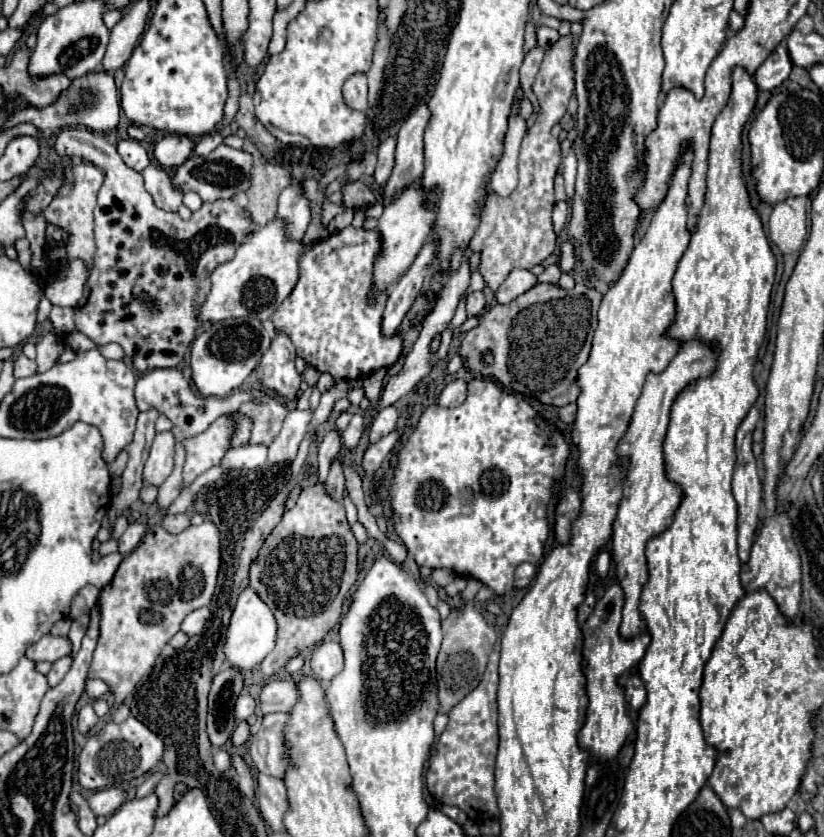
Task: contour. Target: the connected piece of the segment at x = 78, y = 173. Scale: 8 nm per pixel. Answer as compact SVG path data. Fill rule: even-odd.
M81 162L75 164L73 168L69 168L63 176L63 184L59 188L59 192L55 194L53 202L45 208L47 214L47 222L59 226L65 234L67 240L63 244L57 246L47 246L45 248L45 262L47 262L47 270L41 272L41 280L51 282L53 276L59 276L63 272L63 268L71 262L71 260L83 260L87 270L93 266L93 258L95 258L95 240L93 240L93 208L97 202L97 192L101 188L101 170L91 164L91 162Z

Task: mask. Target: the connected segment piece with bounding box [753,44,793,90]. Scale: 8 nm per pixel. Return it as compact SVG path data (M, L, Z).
M779 44L769 58L759 66L759 70L755 72L755 84L757 90L773 90L777 88L783 80L787 80L789 72L791 72L791 62L789 62L789 54L785 50L783 44Z

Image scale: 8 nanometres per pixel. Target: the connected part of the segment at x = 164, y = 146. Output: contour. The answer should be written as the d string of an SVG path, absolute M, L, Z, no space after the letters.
M167 134L155 144L153 158L161 168L169 170L181 166L181 162L185 162L191 156L191 152L193 152L193 142L187 136Z

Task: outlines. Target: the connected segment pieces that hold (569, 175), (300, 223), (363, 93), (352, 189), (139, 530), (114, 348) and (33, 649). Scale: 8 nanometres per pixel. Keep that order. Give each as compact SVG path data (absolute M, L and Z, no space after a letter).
M569 148L567 156L563 158L561 170L563 170L563 176L565 176L565 190L567 190L567 202L569 202L573 192L575 192L575 174L577 174L577 158L573 154L573 148Z
M291 182L279 198L277 218L285 222L285 236L291 240L301 240L307 224L311 220L309 216L309 202L303 196L303 190L297 182Z
M363 72L351 74L343 86L343 96L353 110L365 112L367 110L367 74Z
M355 180L343 186L343 204L345 206L353 206L353 208L367 208L375 202L375 196L371 192L369 186L365 186L363 182Z
M131 522L129 526L127 526L127 530L123 532L123 536L119 538L119 552L121 554L129 554L129 552L133 552L135 548L137 548L137 544L141 542L141 538L143 538L143 534L145 534L145 526L141 524L141 522Z
M105 344L105 346L99 346L99 350L103 352L105 358L113 358L113 360L123 360L125 357L123 348L119 344Z
M47 634L37 644L29 646L25 656L33 662L55 662L55 660L67 656L69 652L71 652L71 642L67 638Z

